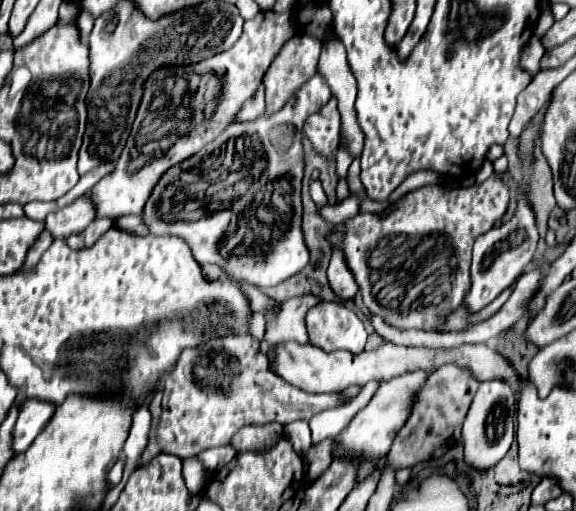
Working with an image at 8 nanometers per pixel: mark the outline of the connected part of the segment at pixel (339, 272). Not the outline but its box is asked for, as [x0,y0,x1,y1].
[327,247,357,299]

